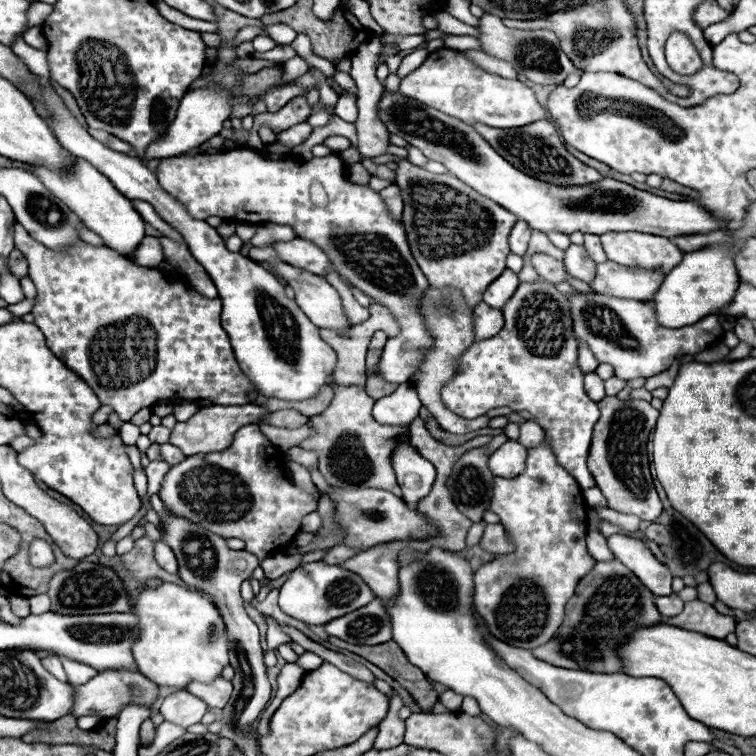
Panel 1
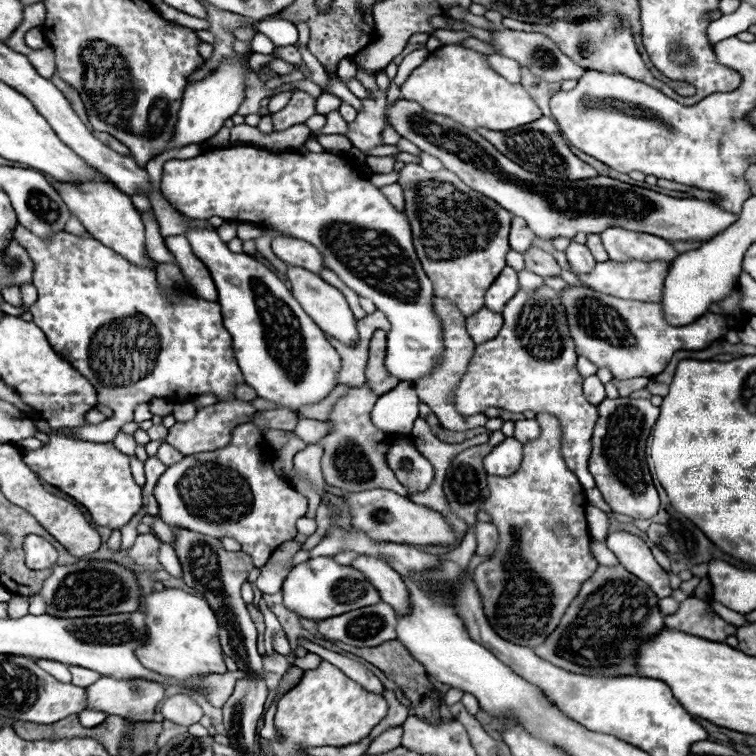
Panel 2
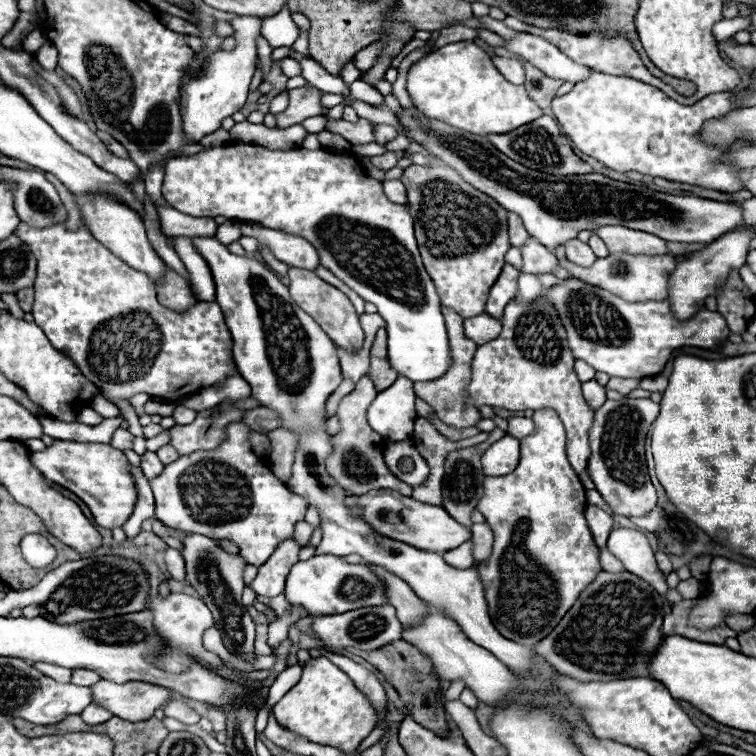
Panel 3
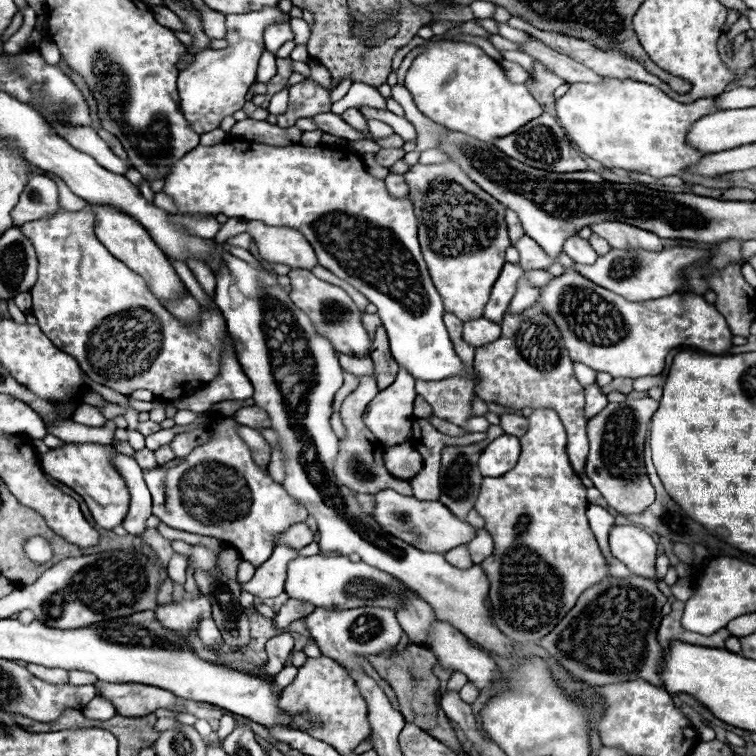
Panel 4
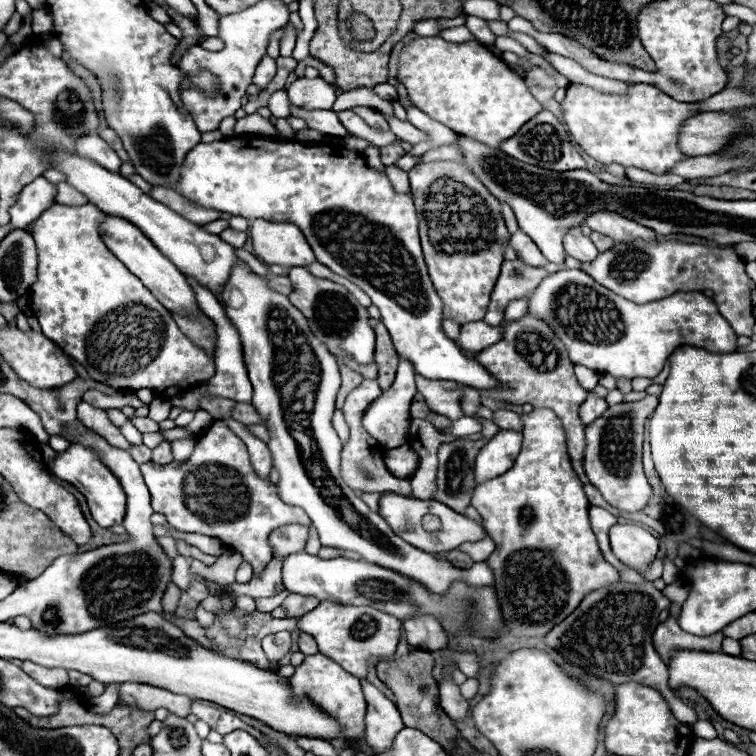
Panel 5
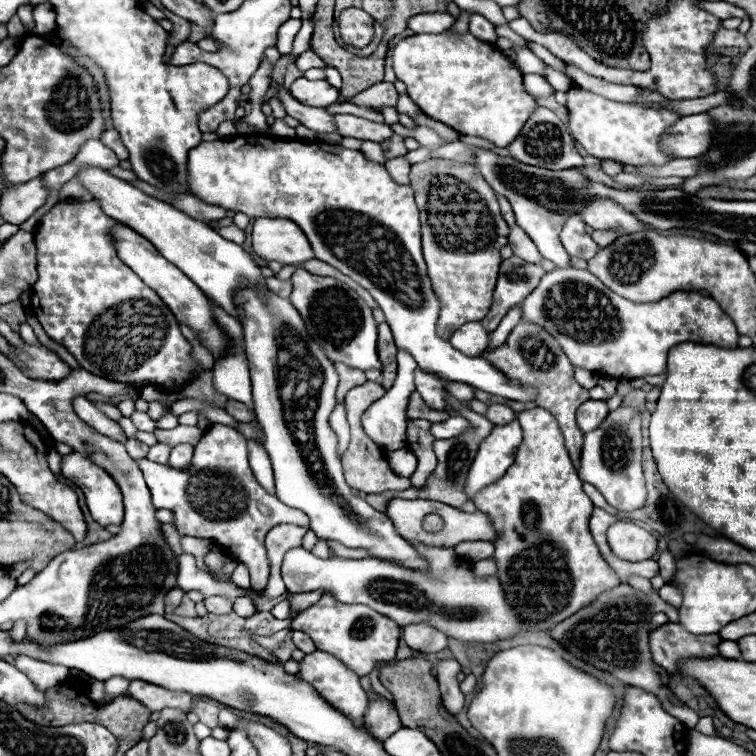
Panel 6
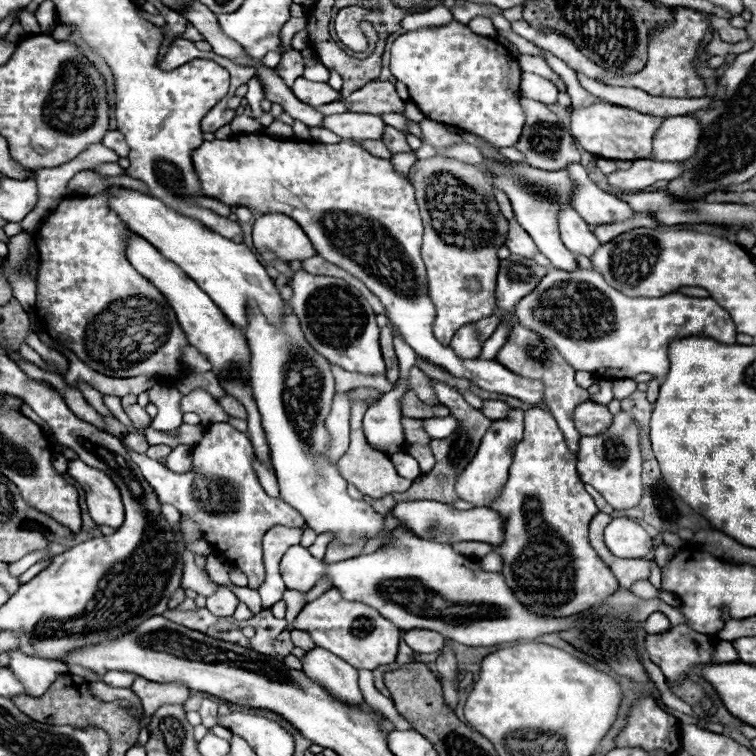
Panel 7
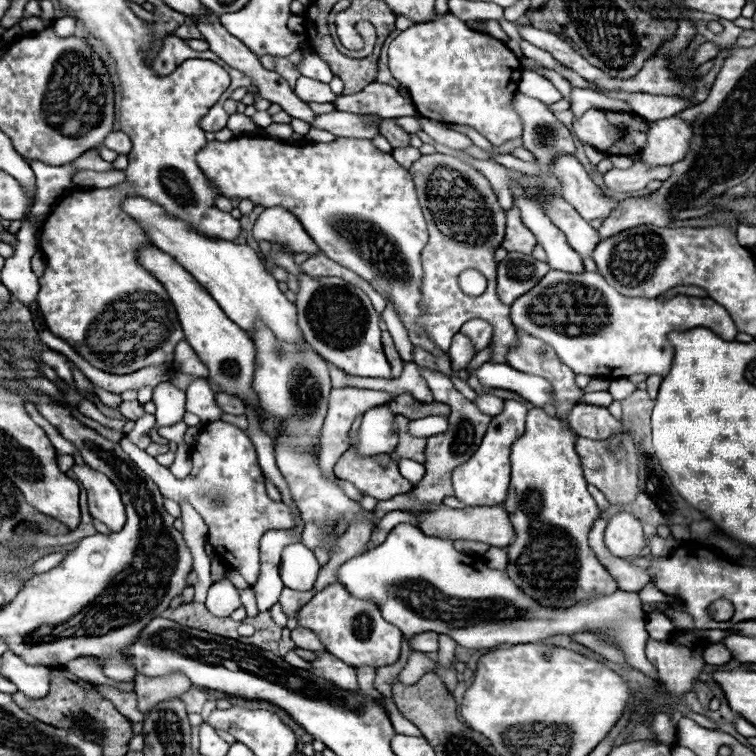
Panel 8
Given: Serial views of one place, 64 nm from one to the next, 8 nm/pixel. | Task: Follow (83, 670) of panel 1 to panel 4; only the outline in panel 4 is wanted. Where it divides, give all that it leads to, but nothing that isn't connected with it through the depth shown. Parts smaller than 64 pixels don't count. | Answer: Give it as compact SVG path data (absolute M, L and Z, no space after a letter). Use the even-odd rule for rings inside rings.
M72 670L70 672L70 682L72 684L96 684L96 676L90 672L82 672L82 670Z

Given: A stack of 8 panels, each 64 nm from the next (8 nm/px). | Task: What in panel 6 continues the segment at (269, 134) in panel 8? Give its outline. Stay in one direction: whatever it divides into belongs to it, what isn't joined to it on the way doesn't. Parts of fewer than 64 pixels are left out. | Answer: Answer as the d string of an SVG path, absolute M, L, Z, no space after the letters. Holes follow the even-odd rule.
M276 120L272 124L272 134L274 136L282 136L282 138L294 138L294 128L284 124L284 120Z

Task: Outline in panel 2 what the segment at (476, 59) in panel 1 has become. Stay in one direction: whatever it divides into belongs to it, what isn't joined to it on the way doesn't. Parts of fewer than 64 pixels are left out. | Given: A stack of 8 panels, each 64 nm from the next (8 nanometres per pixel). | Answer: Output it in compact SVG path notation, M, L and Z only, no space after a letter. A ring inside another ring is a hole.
M490 54L490 56L486 56L486 62L490 64L490 68L494 72L498 72L500 76L504 76L508 82L514 82L514 84L520 82L520 66L514 60L502 58L498 54Z

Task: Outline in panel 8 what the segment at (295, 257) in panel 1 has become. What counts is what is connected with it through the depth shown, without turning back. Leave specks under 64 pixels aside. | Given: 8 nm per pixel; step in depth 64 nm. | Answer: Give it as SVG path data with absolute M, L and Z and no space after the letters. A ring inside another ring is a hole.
M266 208L256 224L254 230L256 242L270 242L284 246L288 254L316 254L318 248L314 240L304 232L302 224L284 208Z

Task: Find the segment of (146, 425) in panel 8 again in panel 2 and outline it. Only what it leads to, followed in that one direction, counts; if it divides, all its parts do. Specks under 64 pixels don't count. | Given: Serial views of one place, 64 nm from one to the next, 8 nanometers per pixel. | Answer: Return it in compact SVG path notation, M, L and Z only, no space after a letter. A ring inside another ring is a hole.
M148 458L144 462L144 466L146 466L146 486L142 490L142 498L144 500L143 502L146 503L148 496L154 492L154 486L156 486L158 478L164 474L166 464L162 464L158 458Z

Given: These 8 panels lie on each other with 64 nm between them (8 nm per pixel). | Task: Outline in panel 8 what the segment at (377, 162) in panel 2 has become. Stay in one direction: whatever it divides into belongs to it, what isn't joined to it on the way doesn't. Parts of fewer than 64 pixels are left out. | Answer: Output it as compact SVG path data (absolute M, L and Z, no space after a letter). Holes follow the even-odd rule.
M382 120L380 134L390 142L392 148L406 148L410 144L410 134L398 128L392 120Z

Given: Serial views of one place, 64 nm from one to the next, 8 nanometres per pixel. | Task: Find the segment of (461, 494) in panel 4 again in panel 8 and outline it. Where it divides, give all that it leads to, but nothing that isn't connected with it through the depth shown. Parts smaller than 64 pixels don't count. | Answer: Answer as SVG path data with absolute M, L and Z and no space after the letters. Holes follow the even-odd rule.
M420 368L420 374L424 376L424 380L428 382L430 390L434 392L434 400L436 402L444 402L452 408L452 414L448 416L450 420L450 428L446 434L440 434L440 436L430 436L428 438L428 446L426 446L426 476L412 486L412 490L408 494L400 494L400 496L392 496L390 500L380 500L374 508L374 514L378 518L382 518L384 514L392 512L392 510L406 510L406 508L418 508L418 506L424 506L424 504L440 504L444 502L444 498L448 496L454 496L454 490L452 490L452 480L450 480L450 474L460 466L464 464L474 452L476 448L480 446L480 440L484 438L484 432L490 424L490 416L482 414L476 404L472 404L470 400L466 400L456 388L454 384L450 382L450 378L442 376L442 374L434 374L430 370L422 370Z

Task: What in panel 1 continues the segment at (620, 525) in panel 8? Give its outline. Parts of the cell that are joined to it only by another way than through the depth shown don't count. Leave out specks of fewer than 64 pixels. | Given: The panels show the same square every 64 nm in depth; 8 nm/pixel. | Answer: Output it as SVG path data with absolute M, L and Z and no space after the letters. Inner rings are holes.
M614 534L608 538L608 546L614 556L628 566L634 576L654 594L654 596L668 596L672 594L672 574L666 564L658 562L656 556L646 548L642 540L628 538L622 534Z

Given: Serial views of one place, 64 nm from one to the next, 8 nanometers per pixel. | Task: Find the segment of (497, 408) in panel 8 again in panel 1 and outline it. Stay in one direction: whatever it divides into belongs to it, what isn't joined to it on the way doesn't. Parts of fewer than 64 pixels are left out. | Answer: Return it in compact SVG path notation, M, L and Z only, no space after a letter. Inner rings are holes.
M532 420L520 424L520 438L518 438L520 444L524 444L526 448L536 448L542 444L542 440L544 440L544 430L538 424L534 424Z

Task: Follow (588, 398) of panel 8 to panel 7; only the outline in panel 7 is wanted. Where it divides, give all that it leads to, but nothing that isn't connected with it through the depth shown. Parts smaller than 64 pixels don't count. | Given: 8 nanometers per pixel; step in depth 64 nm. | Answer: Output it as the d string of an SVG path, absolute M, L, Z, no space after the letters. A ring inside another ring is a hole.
M600 380L600 392L596 396L592 396L590 400L600 402L600 404L608 404L614 398L612 394L612 380Z

